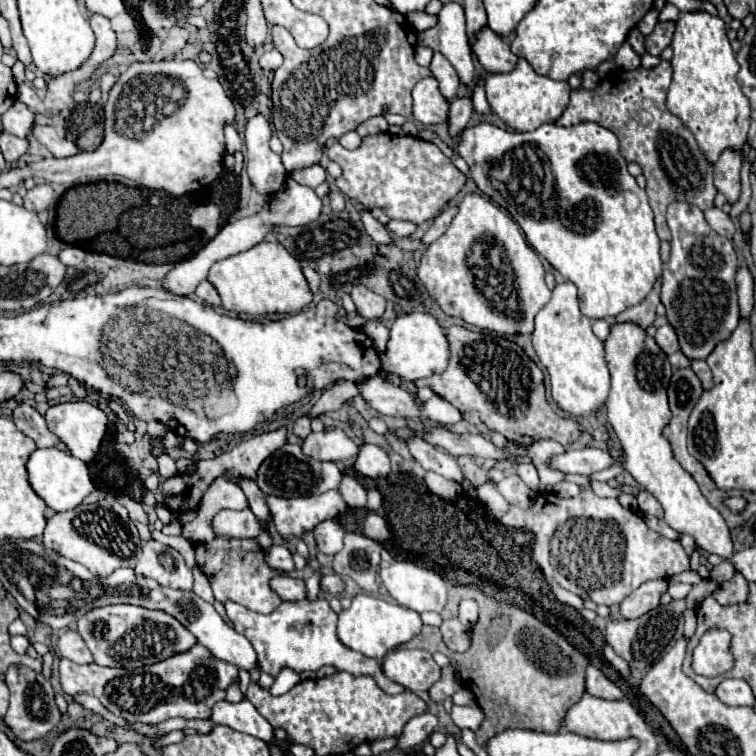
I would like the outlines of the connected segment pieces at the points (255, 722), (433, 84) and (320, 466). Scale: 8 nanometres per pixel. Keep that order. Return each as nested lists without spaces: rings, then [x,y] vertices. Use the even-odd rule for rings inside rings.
[[[226,699],[218,701],[212,707],[210,719],[218,725],[228,725],[240,733],[248,733],[266,743],[274,737],[272,725],[256,711],[256,707],[248,699],[242,699],[240,703],[230,703]]]
[[[432,75],[416,83],[416,87],[412,89],[412,99],[414,99],[412,115],[422,125],[448,123],[450,101],[438,91],[438,81]]]
[[[286,443],[278,451],[274,451],[258,469],[256,483],[266,495],[278,495],[278,497],[306,497],[306,495],[320,495],[330,489],[338,489],[338,483],[342,481],[342,473],[336,467],[336,463],[324,463],[310,459],[302,453],[300,445]]]

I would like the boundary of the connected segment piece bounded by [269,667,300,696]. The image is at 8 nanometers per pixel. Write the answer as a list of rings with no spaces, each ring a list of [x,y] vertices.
[[[284,667],[284,669],[282,669],[282,671],[280,671],[275,678],[269,691],[274,696],[282,695],[292,689],[292,687],[294,687],[298,681],[300,681],[300,675],[298,675],[294,669]]]

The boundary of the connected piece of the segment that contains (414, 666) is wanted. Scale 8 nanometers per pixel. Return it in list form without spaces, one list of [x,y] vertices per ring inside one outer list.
[[[424,649],[390,651],[382,661],[384,675],[408,691],[428,691],[440,679],[440,667]]]

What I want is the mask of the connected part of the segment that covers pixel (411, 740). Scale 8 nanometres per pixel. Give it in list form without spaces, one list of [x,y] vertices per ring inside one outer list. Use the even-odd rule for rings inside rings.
[[[425,712],[412,718],[408,721],[408,725],[404,727],[402,735],[398,739],[398,747],[404,749],[404,747],[424,743],[437,725],[438,719],[430,712]]]

